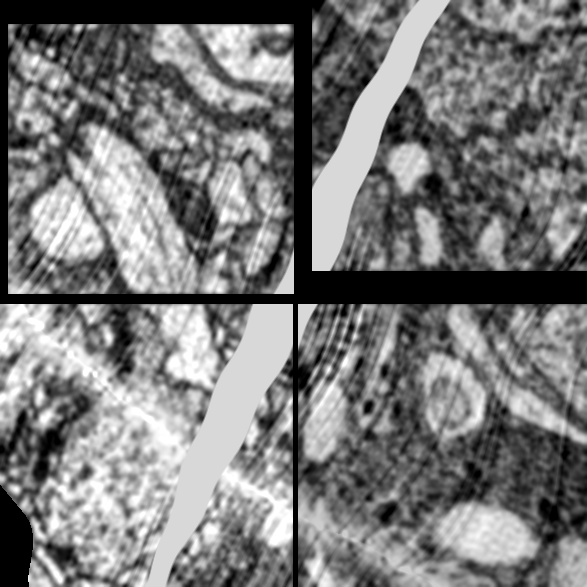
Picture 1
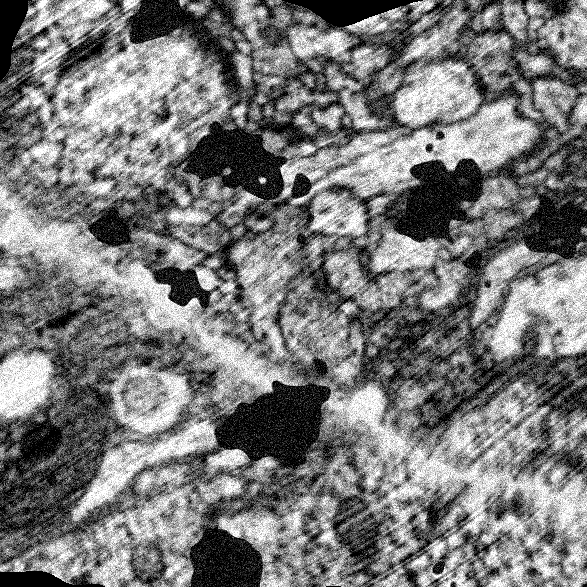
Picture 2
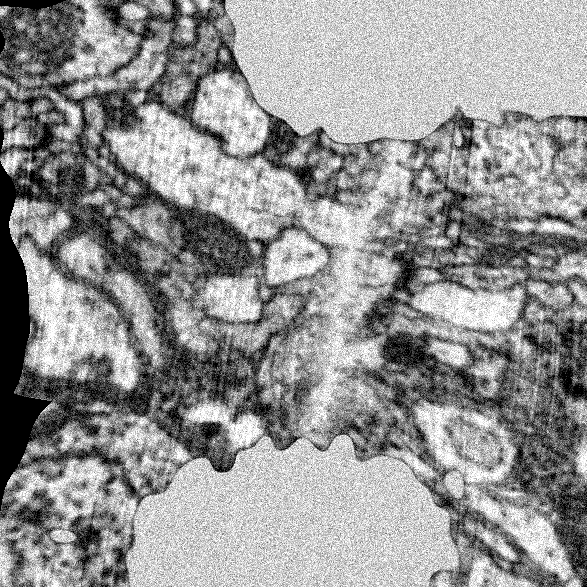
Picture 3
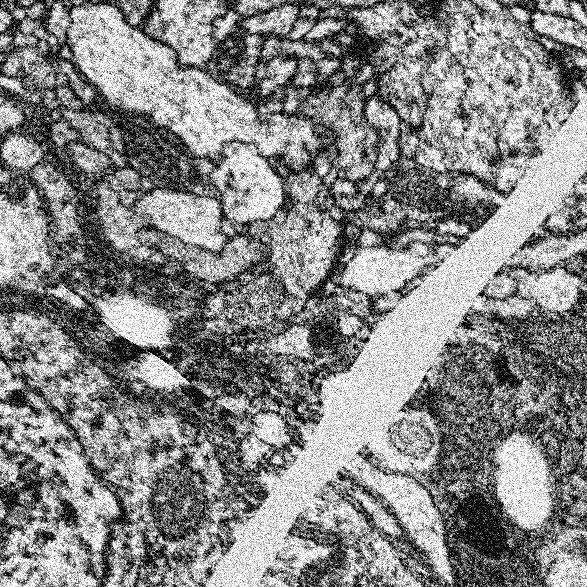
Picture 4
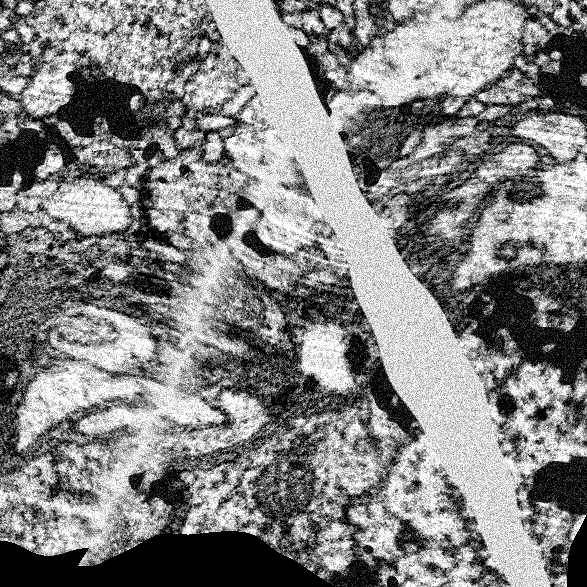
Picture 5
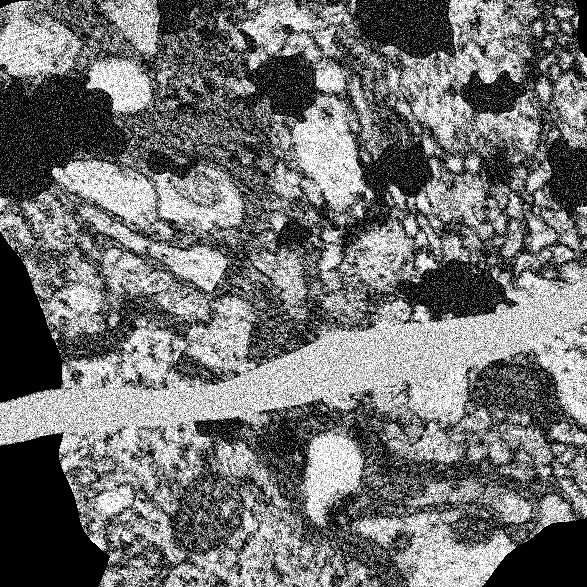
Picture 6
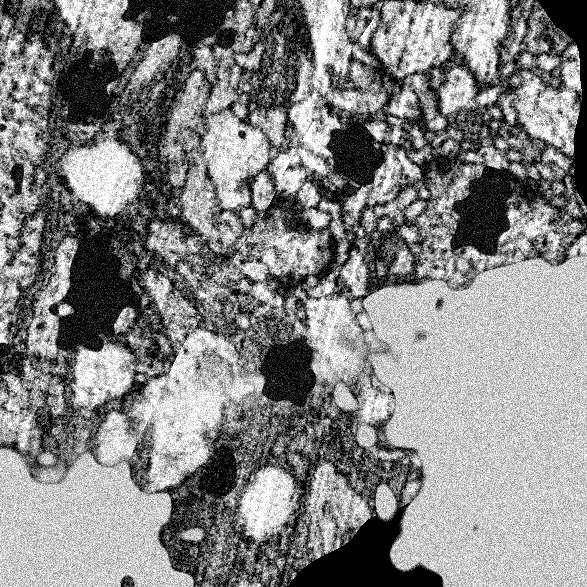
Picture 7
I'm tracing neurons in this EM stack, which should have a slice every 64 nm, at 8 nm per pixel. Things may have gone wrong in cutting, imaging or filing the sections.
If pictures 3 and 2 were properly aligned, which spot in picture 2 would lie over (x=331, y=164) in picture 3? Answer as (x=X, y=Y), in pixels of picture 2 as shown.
(x=325, y=123)

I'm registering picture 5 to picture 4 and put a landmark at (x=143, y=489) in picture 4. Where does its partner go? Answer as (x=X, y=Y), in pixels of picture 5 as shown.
(x=322, y=481)

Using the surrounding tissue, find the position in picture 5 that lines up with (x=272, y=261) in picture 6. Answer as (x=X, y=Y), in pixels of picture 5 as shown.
(x=183, y=312)

